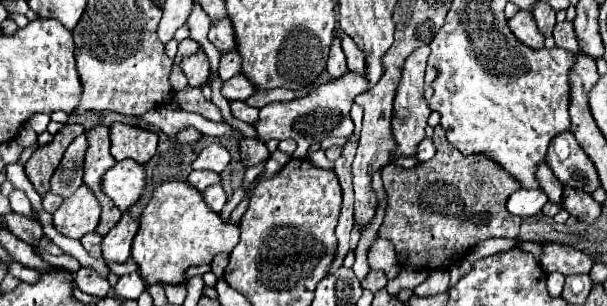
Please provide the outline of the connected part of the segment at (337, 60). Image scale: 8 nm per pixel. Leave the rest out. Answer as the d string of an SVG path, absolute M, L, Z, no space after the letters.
M334 39L332 47L330 47L330 57L328 57L328 67L326 67L328 75L332 79L338 79L338 77L344 77L348 73L348 67L346 67L346 57L342 53L342 45L340 45L340 39Z

